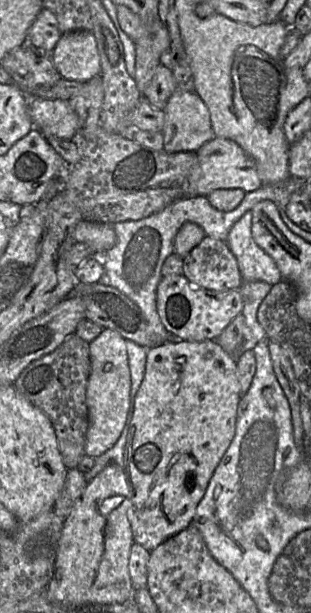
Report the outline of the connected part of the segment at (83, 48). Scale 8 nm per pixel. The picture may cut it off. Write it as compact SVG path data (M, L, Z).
M87 30L62 34L50 58L59 75L66 80L87 82L100 74L96 39Z

